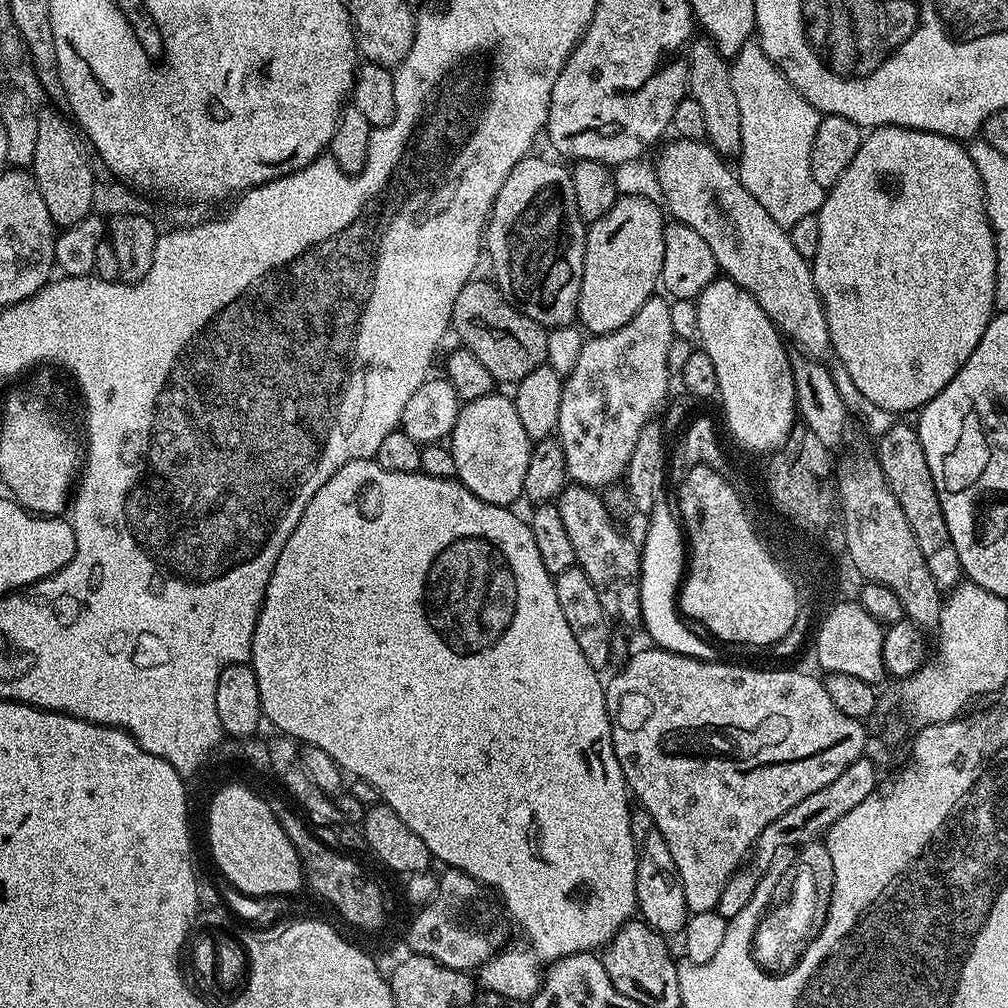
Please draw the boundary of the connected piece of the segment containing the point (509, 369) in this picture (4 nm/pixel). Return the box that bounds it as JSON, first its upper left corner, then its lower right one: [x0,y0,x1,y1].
[450,278,548,382]

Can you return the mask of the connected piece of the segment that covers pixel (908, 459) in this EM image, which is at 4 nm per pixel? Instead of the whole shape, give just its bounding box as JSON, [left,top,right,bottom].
[878,422,962,590]

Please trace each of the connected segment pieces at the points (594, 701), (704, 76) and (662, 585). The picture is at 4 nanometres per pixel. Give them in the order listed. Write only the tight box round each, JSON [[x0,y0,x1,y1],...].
[[250,459,638,1002],[688,38,742,158],[640,491,717,662]]

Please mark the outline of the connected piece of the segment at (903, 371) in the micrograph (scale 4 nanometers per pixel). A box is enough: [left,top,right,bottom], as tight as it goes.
[810,126,997,414]

